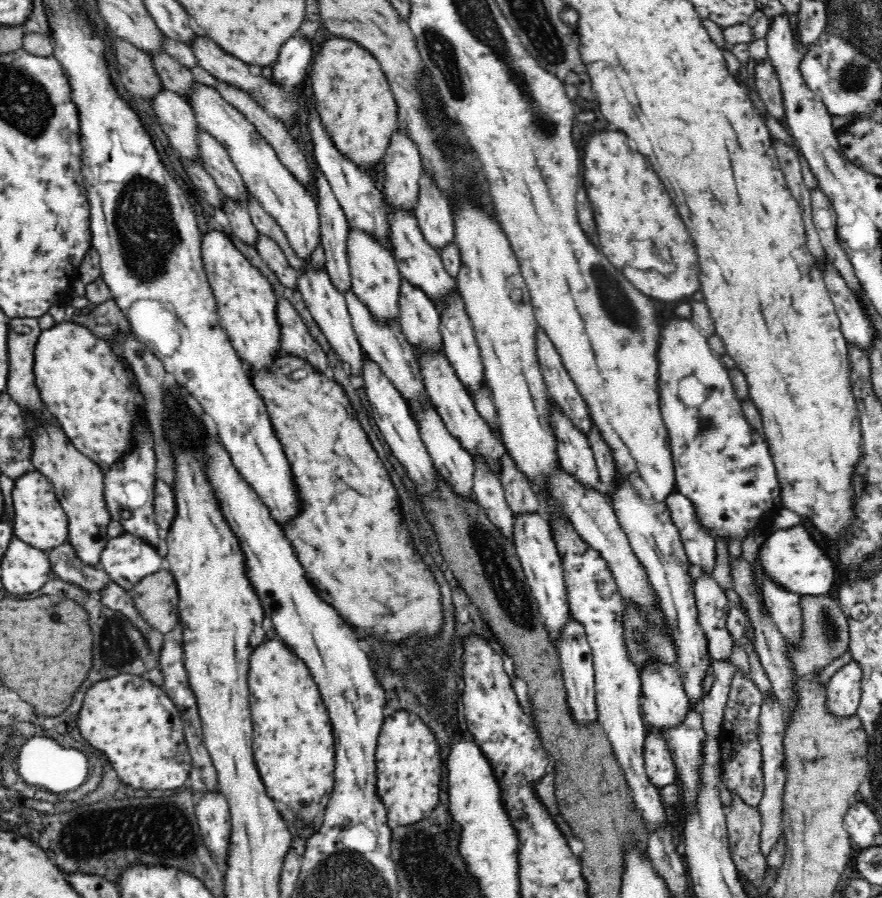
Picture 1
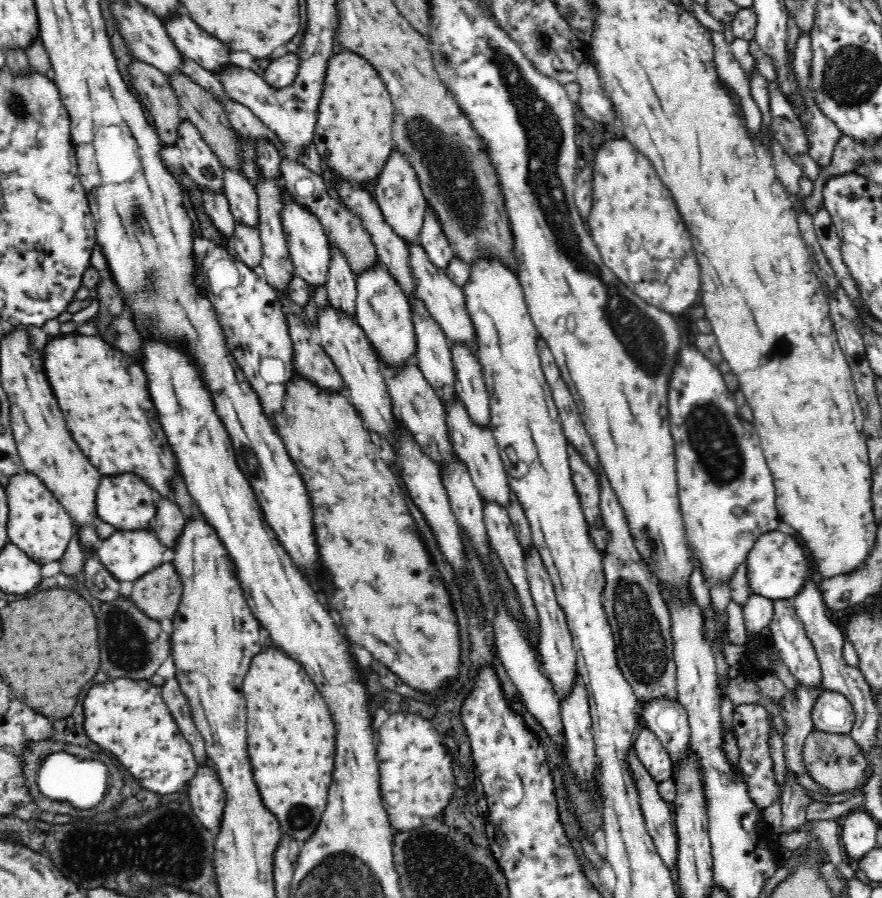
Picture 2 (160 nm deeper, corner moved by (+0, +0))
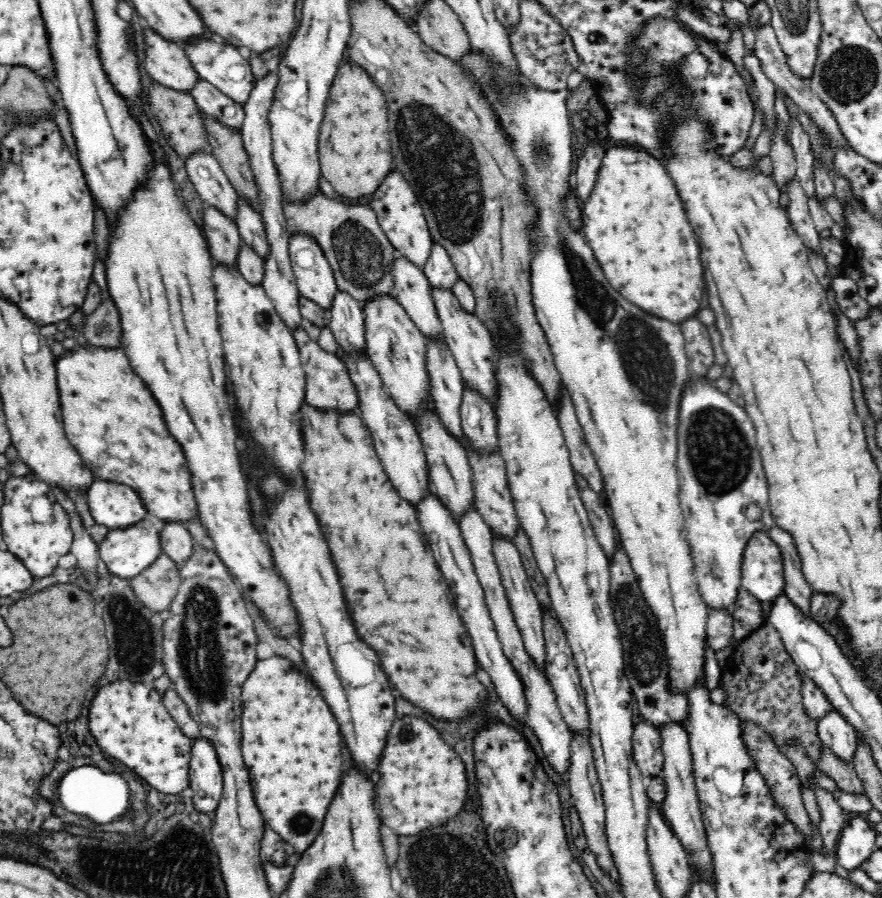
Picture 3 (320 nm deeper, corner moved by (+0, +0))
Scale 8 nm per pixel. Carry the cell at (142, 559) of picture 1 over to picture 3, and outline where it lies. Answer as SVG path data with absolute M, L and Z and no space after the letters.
M150 517L128 528L110 529L98 548L109 572L118 578L129 580L144 572L160 554L164 553L159 539L159 525Z

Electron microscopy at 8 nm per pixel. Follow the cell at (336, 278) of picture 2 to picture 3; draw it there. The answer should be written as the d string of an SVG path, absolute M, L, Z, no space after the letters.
M337 289L329 309L331 318L328 320L328 326L334 334L336 343L343 346L343 350L366 350L364 315L360 301L348 291Z

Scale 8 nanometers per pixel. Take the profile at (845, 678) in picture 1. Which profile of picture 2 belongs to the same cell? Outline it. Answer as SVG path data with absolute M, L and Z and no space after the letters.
M828 690L818 698L813 709L813 724L817 730L848 733L852 730L856 712L850 700L836 690Z

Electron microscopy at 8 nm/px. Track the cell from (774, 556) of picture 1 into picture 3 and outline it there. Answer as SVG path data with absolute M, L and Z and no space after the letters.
M764 531L752 536L743 554L741 586L760 602L774 602L784 596L784 553L782 547Z

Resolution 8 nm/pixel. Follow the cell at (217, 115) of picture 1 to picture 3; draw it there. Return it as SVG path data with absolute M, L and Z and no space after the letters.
M296 232L290 236L290 259L299 293L328 309L337 284L333 269L315 236Z

